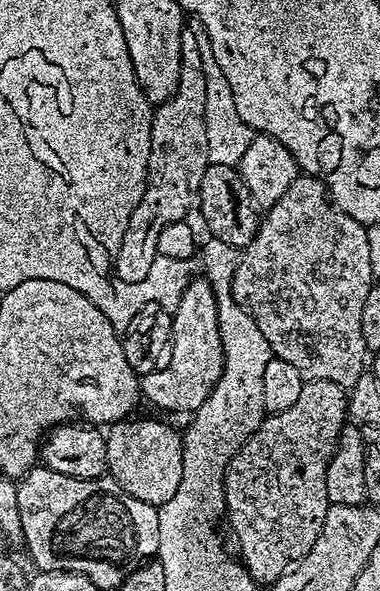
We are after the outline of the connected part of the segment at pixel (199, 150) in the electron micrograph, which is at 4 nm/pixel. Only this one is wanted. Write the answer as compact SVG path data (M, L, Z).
M184 29L181 36L181 76L177 76L177 92L173 92L173 96L169 96L169 100L158 103L154 107L151 115L151 147L149 148L149 168L147 169L147 190L141 196L141 204L137 204L137 208L133 208L133 216L129 216L129 228L125 232L125 236L121 240L121 248L115 259L114 273L120 282L140 282L149 276L149 272L153 268L156 258L159 257L159 249L157 248L157 240L161 240L161 232L165 232L165 228L174 222L182 222L188 217L187 213L192 213L193 207L197 202L197 191L201 188L201 176L205 176L205 168L209 165L209 147L208 137L205 136L205 71L201 62L200 49L197 48L196 37L193 32Z

